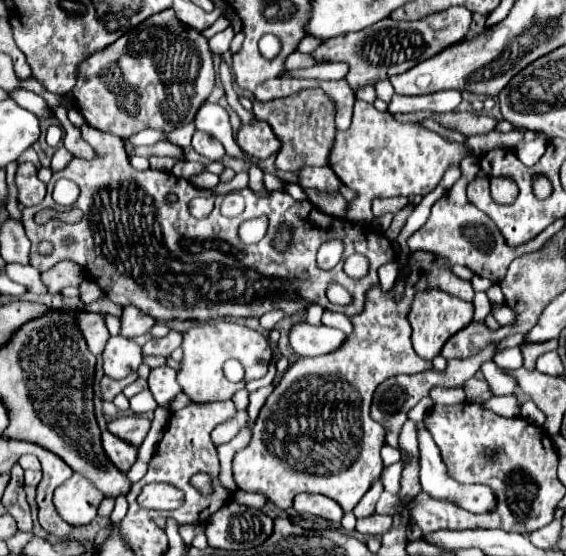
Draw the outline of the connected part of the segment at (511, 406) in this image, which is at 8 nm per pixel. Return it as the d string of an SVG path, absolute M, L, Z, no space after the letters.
M514 394L491 397L491 399L483 403L483 407L505 418L515 418L521 414L521 406L517 402L517 398Z

